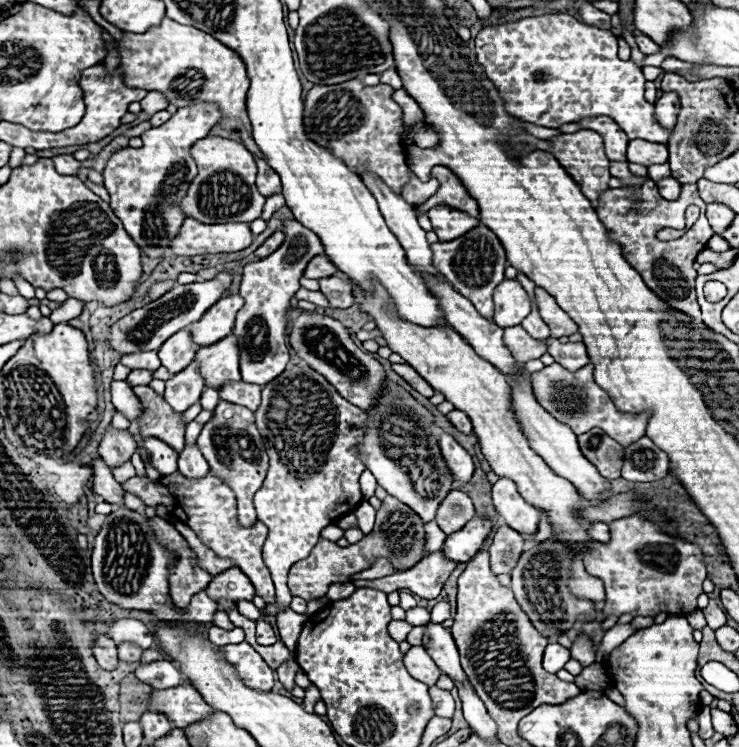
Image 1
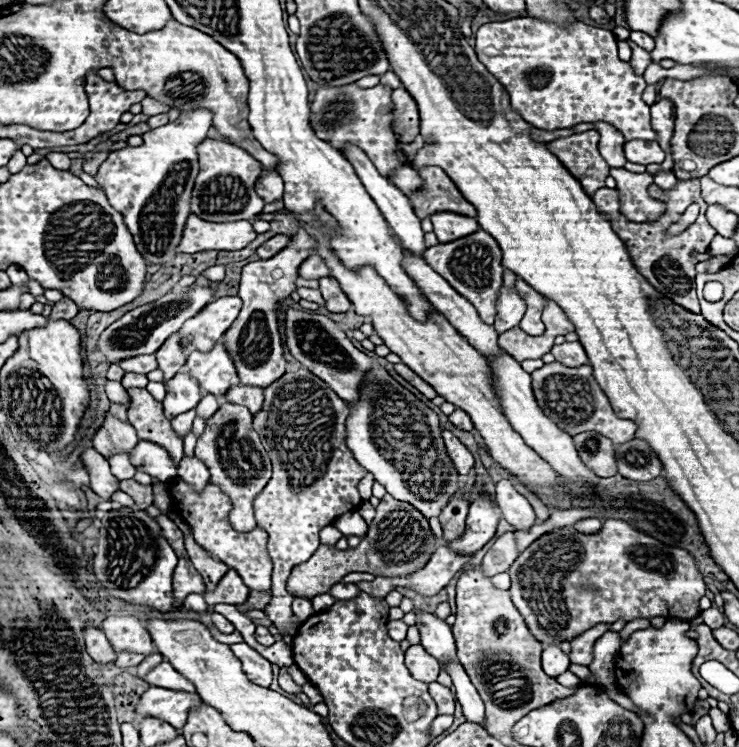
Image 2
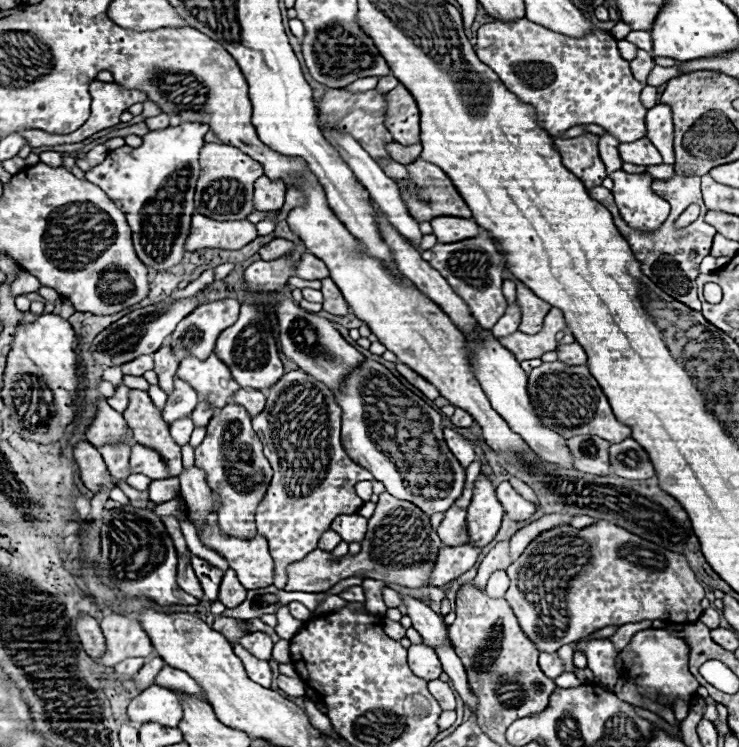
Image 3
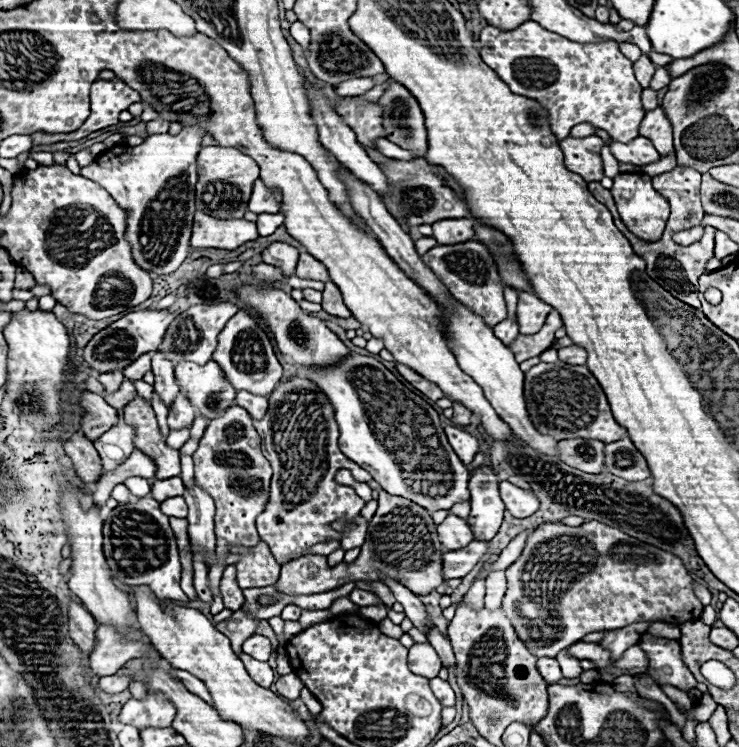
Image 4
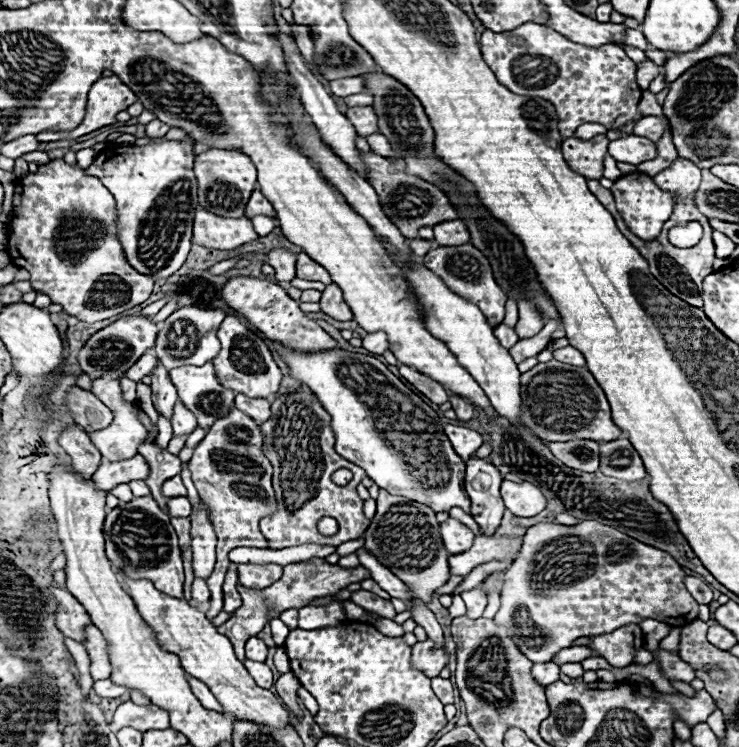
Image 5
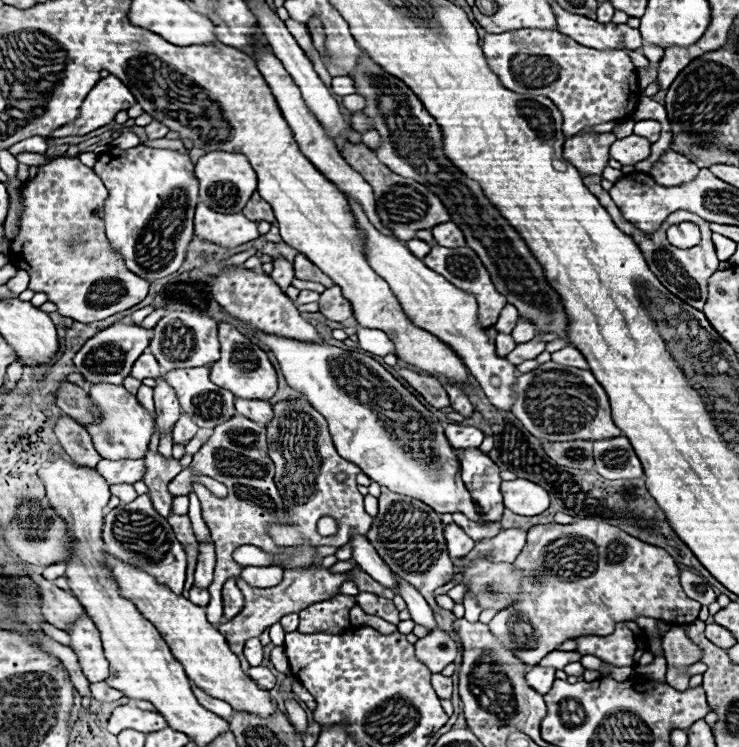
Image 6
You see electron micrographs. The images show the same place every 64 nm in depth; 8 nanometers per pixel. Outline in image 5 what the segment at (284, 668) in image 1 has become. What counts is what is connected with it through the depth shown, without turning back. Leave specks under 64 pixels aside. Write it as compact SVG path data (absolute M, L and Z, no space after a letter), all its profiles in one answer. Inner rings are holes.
M288 672L288 674L282 674L278 680L276 680L276 692L278 692L278 696L284 700L284 704L288 706L288 710L292 710L298 718L302 716L302 712L300 712L300 708L298 708L298 688L300 688L300 680L292 674L292 672Z

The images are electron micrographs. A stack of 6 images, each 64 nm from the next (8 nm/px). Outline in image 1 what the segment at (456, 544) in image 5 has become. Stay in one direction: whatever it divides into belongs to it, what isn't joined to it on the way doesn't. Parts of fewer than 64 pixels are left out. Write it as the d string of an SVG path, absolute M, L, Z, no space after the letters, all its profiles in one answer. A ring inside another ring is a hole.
M452 490L452 494L448 494L444 498L444 502L440 504L436 522L446 534L452 534L456 530L462 530L466 526L466 522L472 520L474 514L476 514L476 510L472 506L472 500L464 492Z

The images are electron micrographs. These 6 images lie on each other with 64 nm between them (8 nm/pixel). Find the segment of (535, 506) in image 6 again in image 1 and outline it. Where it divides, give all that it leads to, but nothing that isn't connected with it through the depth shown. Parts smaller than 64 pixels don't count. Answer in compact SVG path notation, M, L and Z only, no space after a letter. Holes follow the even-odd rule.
M500 478L492 486L492 502L498 516L522 536L530 536L538 530L540 510L530 506L520 494L512 480Z

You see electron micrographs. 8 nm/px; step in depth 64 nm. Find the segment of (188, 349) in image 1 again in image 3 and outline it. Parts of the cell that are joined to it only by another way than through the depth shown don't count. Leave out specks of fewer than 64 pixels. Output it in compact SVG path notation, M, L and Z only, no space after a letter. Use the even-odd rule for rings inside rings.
M164 344L160 350L156 350L156 354L154 354L154 370L158 374L158 386L166 394L170 394L172 388L174 388L174 376L176 376L178 366L180 366L180 360L174 356L170 344Z

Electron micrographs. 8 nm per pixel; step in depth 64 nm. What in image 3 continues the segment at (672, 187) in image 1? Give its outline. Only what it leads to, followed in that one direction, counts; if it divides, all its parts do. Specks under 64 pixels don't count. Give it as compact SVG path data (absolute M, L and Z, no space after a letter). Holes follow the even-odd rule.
M668 164L650 166L650 168L646 168L646 170L654 176L654 180L670 180L670 178L672 178L672 174L674 174L674 168L672 168L672 166L668 166Z

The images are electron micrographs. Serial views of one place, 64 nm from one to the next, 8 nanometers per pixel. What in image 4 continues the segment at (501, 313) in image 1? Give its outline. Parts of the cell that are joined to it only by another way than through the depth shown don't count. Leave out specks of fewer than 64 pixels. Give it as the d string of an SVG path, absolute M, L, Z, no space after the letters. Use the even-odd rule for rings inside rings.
M506 318L506 320L502 320L500 324L494 326L494 334L496 334L496 338L500 338L504 344L510 344L510 342L516 338L516 334L518 334L518 322L512 320L512 318Z

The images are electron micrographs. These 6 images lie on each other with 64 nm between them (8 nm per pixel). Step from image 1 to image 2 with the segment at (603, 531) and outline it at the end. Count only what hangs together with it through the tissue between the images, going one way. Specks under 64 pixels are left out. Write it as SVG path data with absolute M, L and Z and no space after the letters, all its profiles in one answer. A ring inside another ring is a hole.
M588 518L588 520L580 520L574 524L576 530L580 530L582 534L598 534L602 530L602 522L598 518Z

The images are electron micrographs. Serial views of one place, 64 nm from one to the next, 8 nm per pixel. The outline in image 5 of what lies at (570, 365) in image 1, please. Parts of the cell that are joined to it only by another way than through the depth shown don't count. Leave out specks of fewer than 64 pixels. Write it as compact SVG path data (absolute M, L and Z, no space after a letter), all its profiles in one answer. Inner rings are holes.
M566 346L566 348L560 348L554 352L554 358L564 362L564 364L572 364L572 366L586 366L586 360L584 360L584 354L574 348L574 346Z

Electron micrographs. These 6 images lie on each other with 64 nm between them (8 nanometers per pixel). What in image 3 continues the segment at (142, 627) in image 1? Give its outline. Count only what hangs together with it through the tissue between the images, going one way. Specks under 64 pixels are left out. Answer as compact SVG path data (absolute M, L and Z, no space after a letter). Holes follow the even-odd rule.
M138 613L110 614L100 621L100 628L106 638L106 654L98 660L100 664L114 668L124 658L146 658L152 654L152 642L142 630Z

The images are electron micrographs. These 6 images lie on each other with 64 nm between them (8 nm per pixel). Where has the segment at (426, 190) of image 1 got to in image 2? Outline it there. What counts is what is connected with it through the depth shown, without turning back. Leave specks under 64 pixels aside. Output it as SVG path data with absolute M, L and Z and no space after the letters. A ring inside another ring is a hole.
M410 166L400 168L392 180L396 182L396 186L398 186L406 196L410 196L410 194L414 194L416 190L422 190L422 188L424 188L424 180L422 180L422 178L418 176L418 172L416 172L414 168L410 168Z

